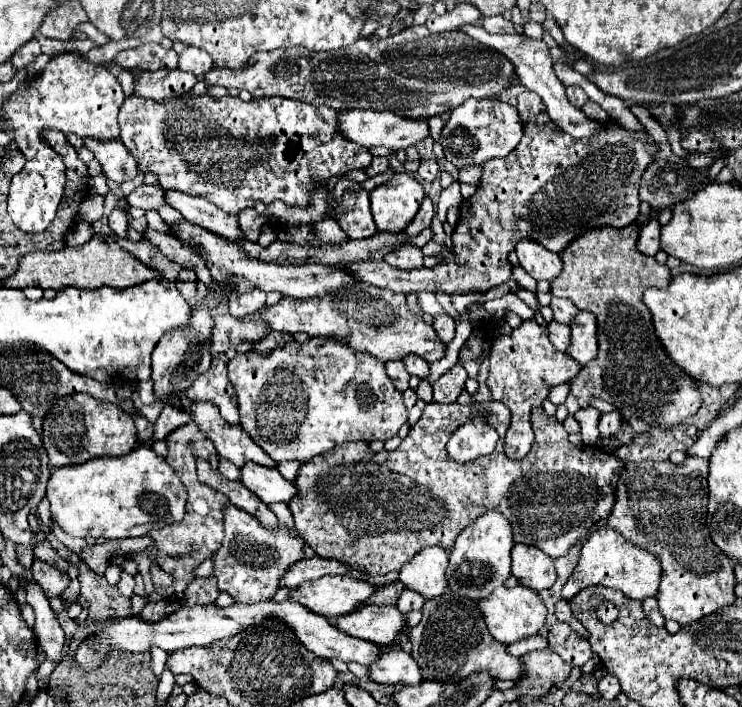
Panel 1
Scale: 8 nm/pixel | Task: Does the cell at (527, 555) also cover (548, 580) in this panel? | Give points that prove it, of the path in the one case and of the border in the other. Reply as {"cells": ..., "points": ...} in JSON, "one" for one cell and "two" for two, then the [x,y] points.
{"cells":"one","points":[[546,580]]}

